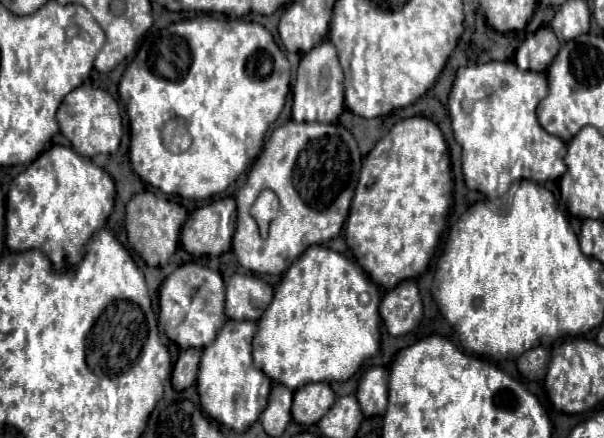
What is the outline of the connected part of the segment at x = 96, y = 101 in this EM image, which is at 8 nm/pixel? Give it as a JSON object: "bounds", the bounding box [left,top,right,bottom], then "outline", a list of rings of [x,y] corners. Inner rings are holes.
{"bounds":[57,86,121,156],"outline":[[[79,86],[71,90],[59,110],[57,110],[57,122],[63,132],[63,136],[71,142],[73,150],[81,156],[95,156],[95,154],[113,154],[119,148],[121,140],[121,112],[115,98],[101,88],[89,88]]]}

